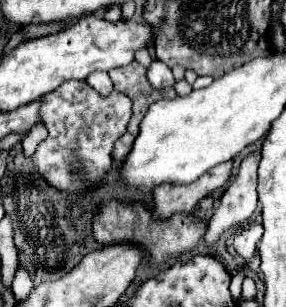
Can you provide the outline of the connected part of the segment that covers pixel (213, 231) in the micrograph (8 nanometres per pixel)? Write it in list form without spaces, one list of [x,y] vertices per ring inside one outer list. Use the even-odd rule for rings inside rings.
[[[253,151],[243,157],[239,175],[227,187],[221,197],[221,205],[215,215],[209,219],[209,227],[205,233],[205,245],[213,245],[213,237],[221,237],[225,231],[247,221],[257,209],[257,165],[261,153]]]

